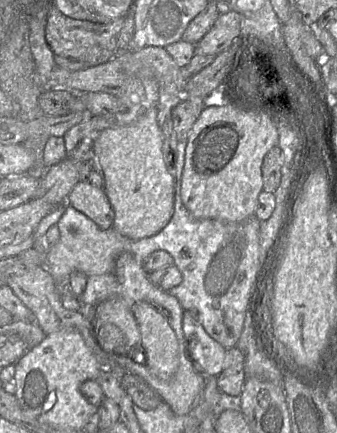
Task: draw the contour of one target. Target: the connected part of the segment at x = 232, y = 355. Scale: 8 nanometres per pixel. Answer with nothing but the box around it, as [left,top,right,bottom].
[217,347,245,398]

